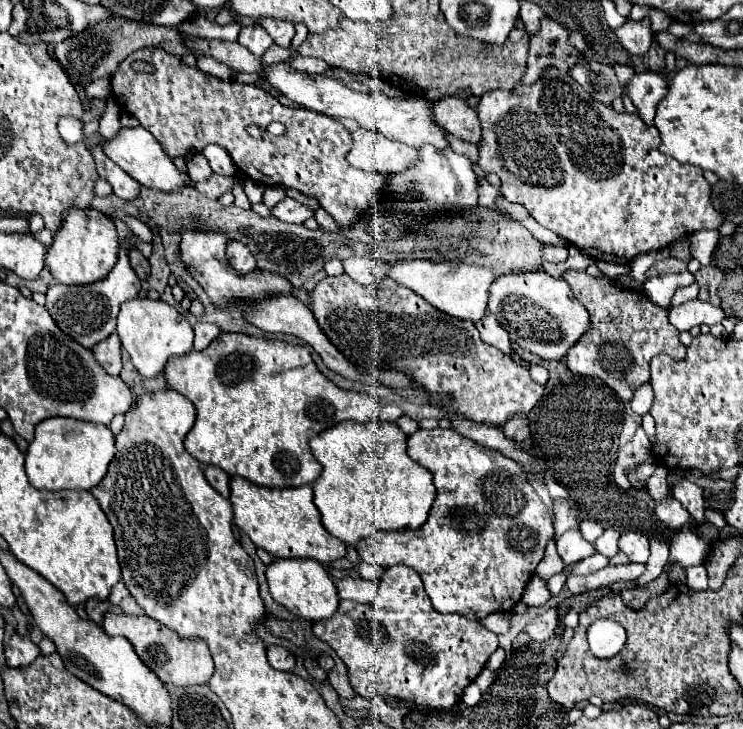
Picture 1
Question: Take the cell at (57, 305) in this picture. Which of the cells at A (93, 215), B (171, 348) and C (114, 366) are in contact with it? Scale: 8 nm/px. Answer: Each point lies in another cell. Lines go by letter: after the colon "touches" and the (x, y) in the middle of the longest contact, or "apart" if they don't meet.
A: touches (95, 280)
B: touches (119, 310)
C: touches (102, 339)

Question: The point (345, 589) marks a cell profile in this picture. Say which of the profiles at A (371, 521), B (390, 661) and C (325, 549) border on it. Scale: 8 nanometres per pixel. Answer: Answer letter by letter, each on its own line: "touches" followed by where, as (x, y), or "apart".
A: apart
B: touches (367, 602)
C: apart

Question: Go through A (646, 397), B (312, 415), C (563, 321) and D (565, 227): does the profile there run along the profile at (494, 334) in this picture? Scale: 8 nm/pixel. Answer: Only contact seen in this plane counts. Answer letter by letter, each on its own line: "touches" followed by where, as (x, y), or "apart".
A: apart
B: apart
C: touches (500, 324)
D: apart

